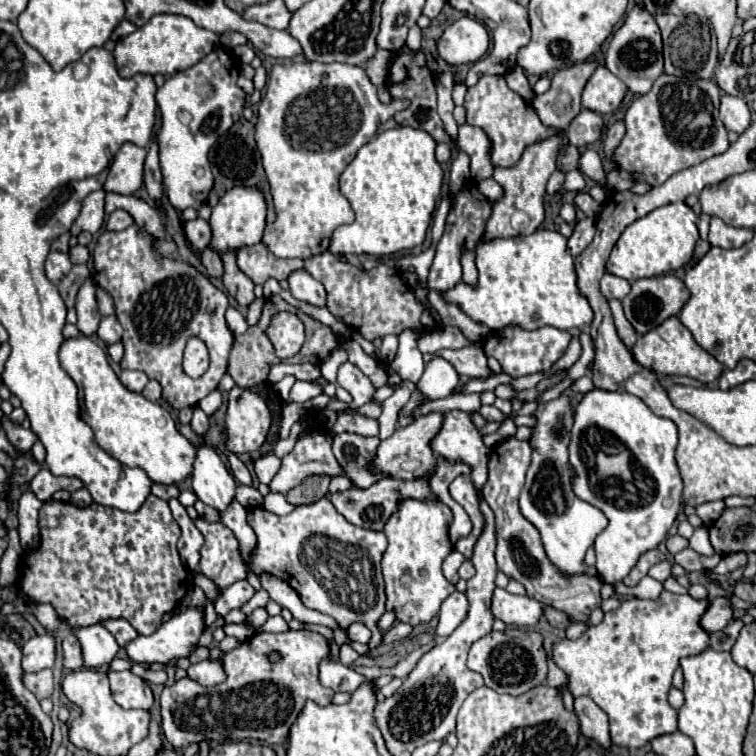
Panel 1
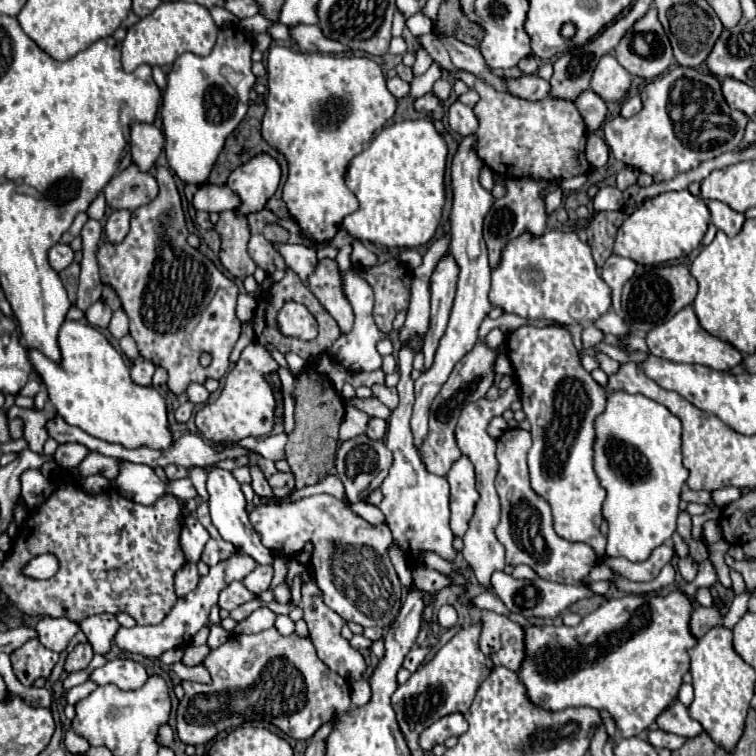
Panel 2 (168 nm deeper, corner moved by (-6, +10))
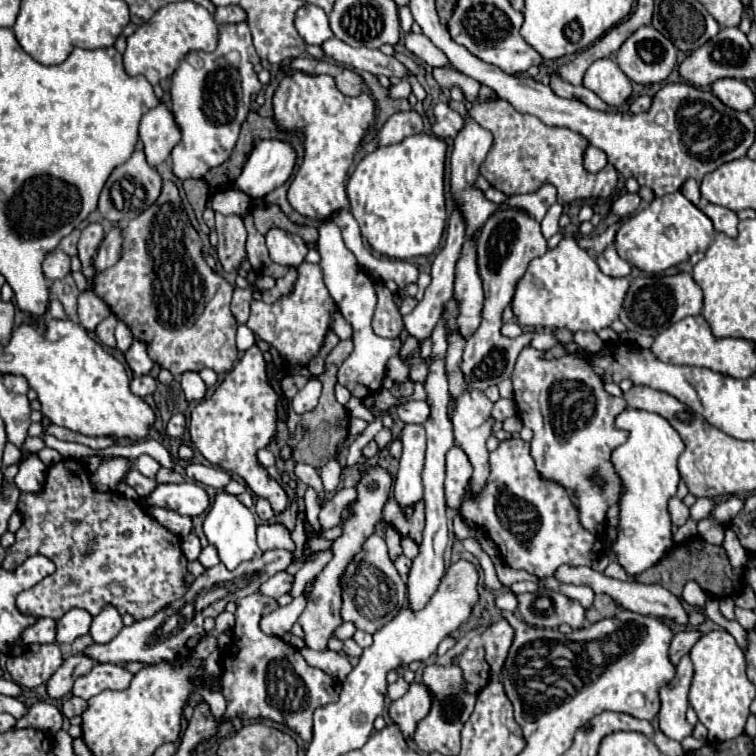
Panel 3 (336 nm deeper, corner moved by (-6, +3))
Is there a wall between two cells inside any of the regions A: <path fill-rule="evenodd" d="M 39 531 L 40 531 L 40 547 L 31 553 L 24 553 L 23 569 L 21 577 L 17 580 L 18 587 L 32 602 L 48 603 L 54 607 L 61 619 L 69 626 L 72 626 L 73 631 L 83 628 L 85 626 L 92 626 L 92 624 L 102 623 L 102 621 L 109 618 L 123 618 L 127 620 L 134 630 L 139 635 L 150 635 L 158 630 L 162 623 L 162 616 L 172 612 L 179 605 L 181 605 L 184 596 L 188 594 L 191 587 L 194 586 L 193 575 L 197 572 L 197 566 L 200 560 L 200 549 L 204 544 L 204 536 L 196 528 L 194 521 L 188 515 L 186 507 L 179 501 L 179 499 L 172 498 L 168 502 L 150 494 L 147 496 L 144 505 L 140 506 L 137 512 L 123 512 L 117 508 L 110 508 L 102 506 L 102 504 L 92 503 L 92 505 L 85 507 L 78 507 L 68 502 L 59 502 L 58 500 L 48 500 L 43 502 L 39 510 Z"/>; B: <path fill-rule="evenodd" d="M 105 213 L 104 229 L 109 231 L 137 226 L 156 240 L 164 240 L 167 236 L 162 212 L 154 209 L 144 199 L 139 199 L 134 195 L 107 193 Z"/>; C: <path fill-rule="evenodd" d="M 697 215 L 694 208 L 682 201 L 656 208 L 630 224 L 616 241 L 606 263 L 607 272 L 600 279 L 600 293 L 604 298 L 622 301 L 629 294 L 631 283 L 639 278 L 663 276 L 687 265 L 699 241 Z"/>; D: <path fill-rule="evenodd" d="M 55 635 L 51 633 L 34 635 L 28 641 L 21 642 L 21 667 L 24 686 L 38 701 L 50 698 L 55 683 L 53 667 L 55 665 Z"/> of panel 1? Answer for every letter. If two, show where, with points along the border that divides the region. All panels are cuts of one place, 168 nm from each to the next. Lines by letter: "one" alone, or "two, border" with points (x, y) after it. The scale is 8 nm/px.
A: two, border (167, 502), (168, 509), (180, 528), (176, 543), (178, 555), (193, 572)
B: two, border (106, 216), (114, 209), (125, 209), (130, 214), (135, 225)
C: two, border (607, 270), (609, 273), (623, 277), (630, 283)
D: two, border (52, 669), (44, 668), (33, 673), (25, 673)

